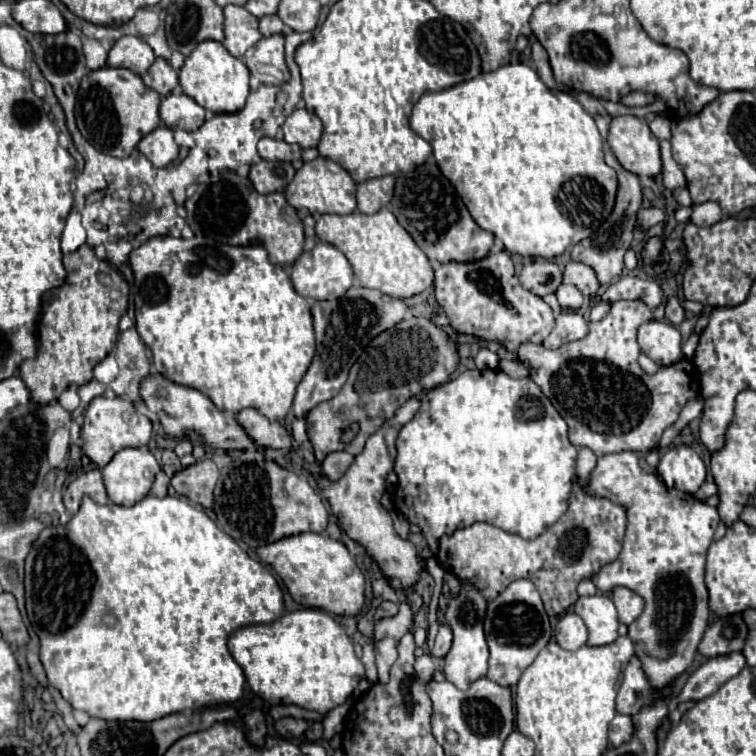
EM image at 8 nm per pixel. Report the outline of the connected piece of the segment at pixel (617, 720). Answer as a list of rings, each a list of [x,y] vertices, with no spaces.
[[[615,714],[611,726],[609,726],[609,744],[611,746],[619,746],[623,744],[627,738],[631,738],[633,734],[633,724],[631,724],[631,716],[623,716],[623,714]]]

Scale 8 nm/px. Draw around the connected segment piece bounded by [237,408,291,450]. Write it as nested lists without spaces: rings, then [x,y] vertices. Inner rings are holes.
[[[245,408],[237,414],[239,424],[247,430],[247,434],[259,442],[261,446],[271,446],[271,448],[281,448],[281,450],[289,450],[291,446],[291,438],[287,434],[287,430],[277,424],[277,422],[269,422],[263,414],[259,414],[255,408]]]

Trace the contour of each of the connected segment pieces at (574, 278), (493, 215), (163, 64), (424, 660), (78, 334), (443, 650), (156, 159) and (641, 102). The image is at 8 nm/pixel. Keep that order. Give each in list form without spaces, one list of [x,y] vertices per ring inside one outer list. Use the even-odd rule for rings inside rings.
[[[567,262],[565,272],[563,272],[563,282],[565,284],[573,284],[581,290],[583,296],[595,296],[599,290],[599,280],[597,274],[591,266],[583,264],[583,262]]]
[[[507,64],[501,66],[499,70],[487,72],[487,74],[479,74],[477,78],[471,78],[467,82],[455,84],[451,88],[439,90],[439,92],[427,92],[419,98],[419,102],[413,106],[411,112],[411,128],[425,138],[427,142],[431,142],[433,148],[433,156],[443,172],[443,176],[447,180],[451,180],[451,184],[455,186],[457,194],[461,196],[463,204],[467,204],[469,214],[473,216],[473,220],[487,232],[491,232],[495,238],[499,238],[505,246],[505,250],[509,250],[511,254],[519,254],[519,256],[541,256],[541,258],[555,258],[559,254],[563,254],[569,246],[577,244],[579,240],[591,236],[593,226],[597,220],[605,220],[615,204],[615,192],[617,192],[617,176],[615,170],[609,168],[603,160],[603,140],[601,134],[595,126],[595,120],[583,110],[583,106],[567,92],[553,92],[549,90],[537,76],[537,72],[527,66],[527,64]]]
[[[157,58],[157,60],[153,62],[153,66],[151,66],[141,78],[143,78],[143,82],[145,82],[151,90],[159,92],[161,96],[171,94],[171,90],[177,86],[177,72],[175,72],[175,70],[169,66],[169,62],[163,60],[163,58]]]
[[[423,654],[421,658],[415,660],[415,672],[419,676],[421,682],[429,682],[433,678],[433,672],[435,672],[435,666],[433,666],[433,658],[429,654]]]
[[[81,246],[77,252],[63,256],[63,264],[67,270],[67,278],[63,286],[55,290],[47,290],[43,294],[43,314],[39,322],[39,352],[33,360],[25,360],[19,368],[19,376],[29,388],[29,396],[33,402],[45,406],[55,402],[63,390],[71,384],[83,386],[93,378],[93,366],[101,362],[117,342],[119,334],[119,318],[127,310],[129,286],[123,280],[121,272],[117,272],[109,262],[99,260],[91,246]]]
[[[441,624],[439,626],[439,632],[437,632],[437,638],[435,638],[435,644],[433,644],[433,650],[431,650],[431,654],[433,656],[437,656],[437,658],[443,658],[447,652],[449,652],[449,648],[451,648],[451,630],[449,630],[449,626],[447,624]]]
[[[159,126],[147,136],[143,136],[137,148],[141,154],[145,154],[151,160],[153,166],[159,168],[171,164],[179,154],[179,146],[173,140],[173,130],[167,126]]]
[[[631,92],[631,94],[627,94],[627,96],[621,98],[621,104],[625,104],[625,106],[647,106],[647,104],[651,104],[653,100],[655,100],[653,94]]]

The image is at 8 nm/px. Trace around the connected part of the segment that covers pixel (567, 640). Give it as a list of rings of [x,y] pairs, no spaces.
[[[567,612],[559,618],[555,626],[555,638],[561,648],[577,650],[587,642],[587,628],[583,620],[575,612]]]

